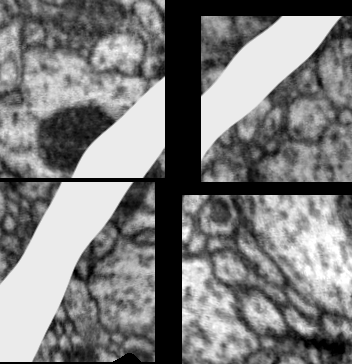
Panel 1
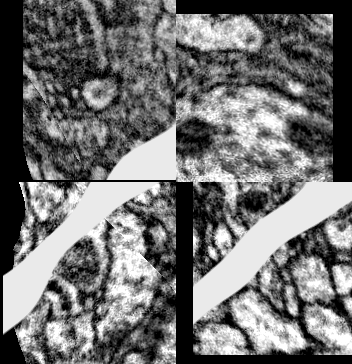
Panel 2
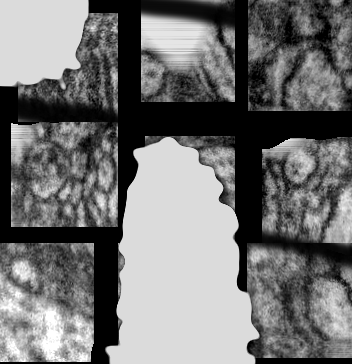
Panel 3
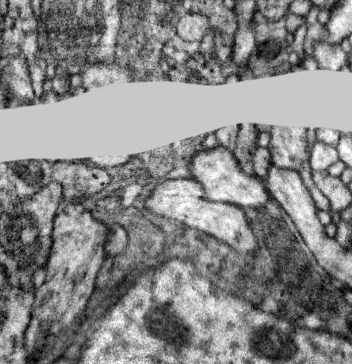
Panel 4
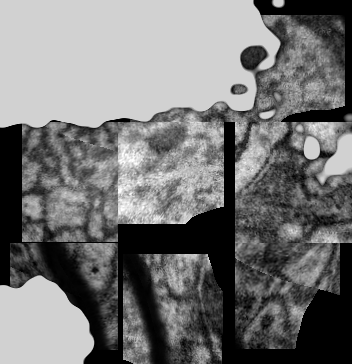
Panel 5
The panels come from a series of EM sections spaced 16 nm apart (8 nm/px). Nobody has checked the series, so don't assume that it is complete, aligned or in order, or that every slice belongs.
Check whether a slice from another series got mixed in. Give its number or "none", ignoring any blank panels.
1

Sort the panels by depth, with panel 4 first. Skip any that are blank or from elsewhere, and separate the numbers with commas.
4, 2, 5, 3

